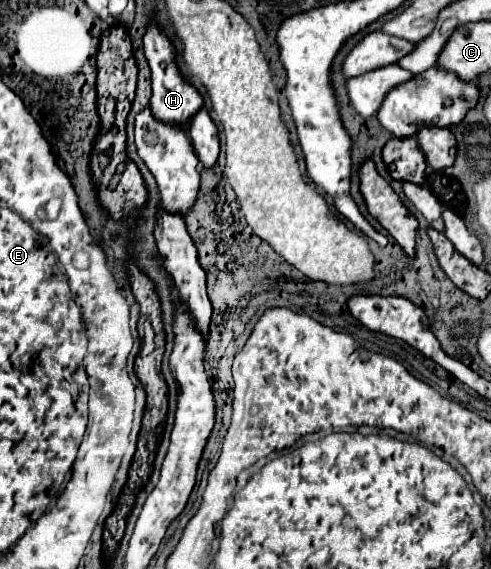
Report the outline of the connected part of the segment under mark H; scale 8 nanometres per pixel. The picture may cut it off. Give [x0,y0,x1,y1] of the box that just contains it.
[144,19,202,127]

